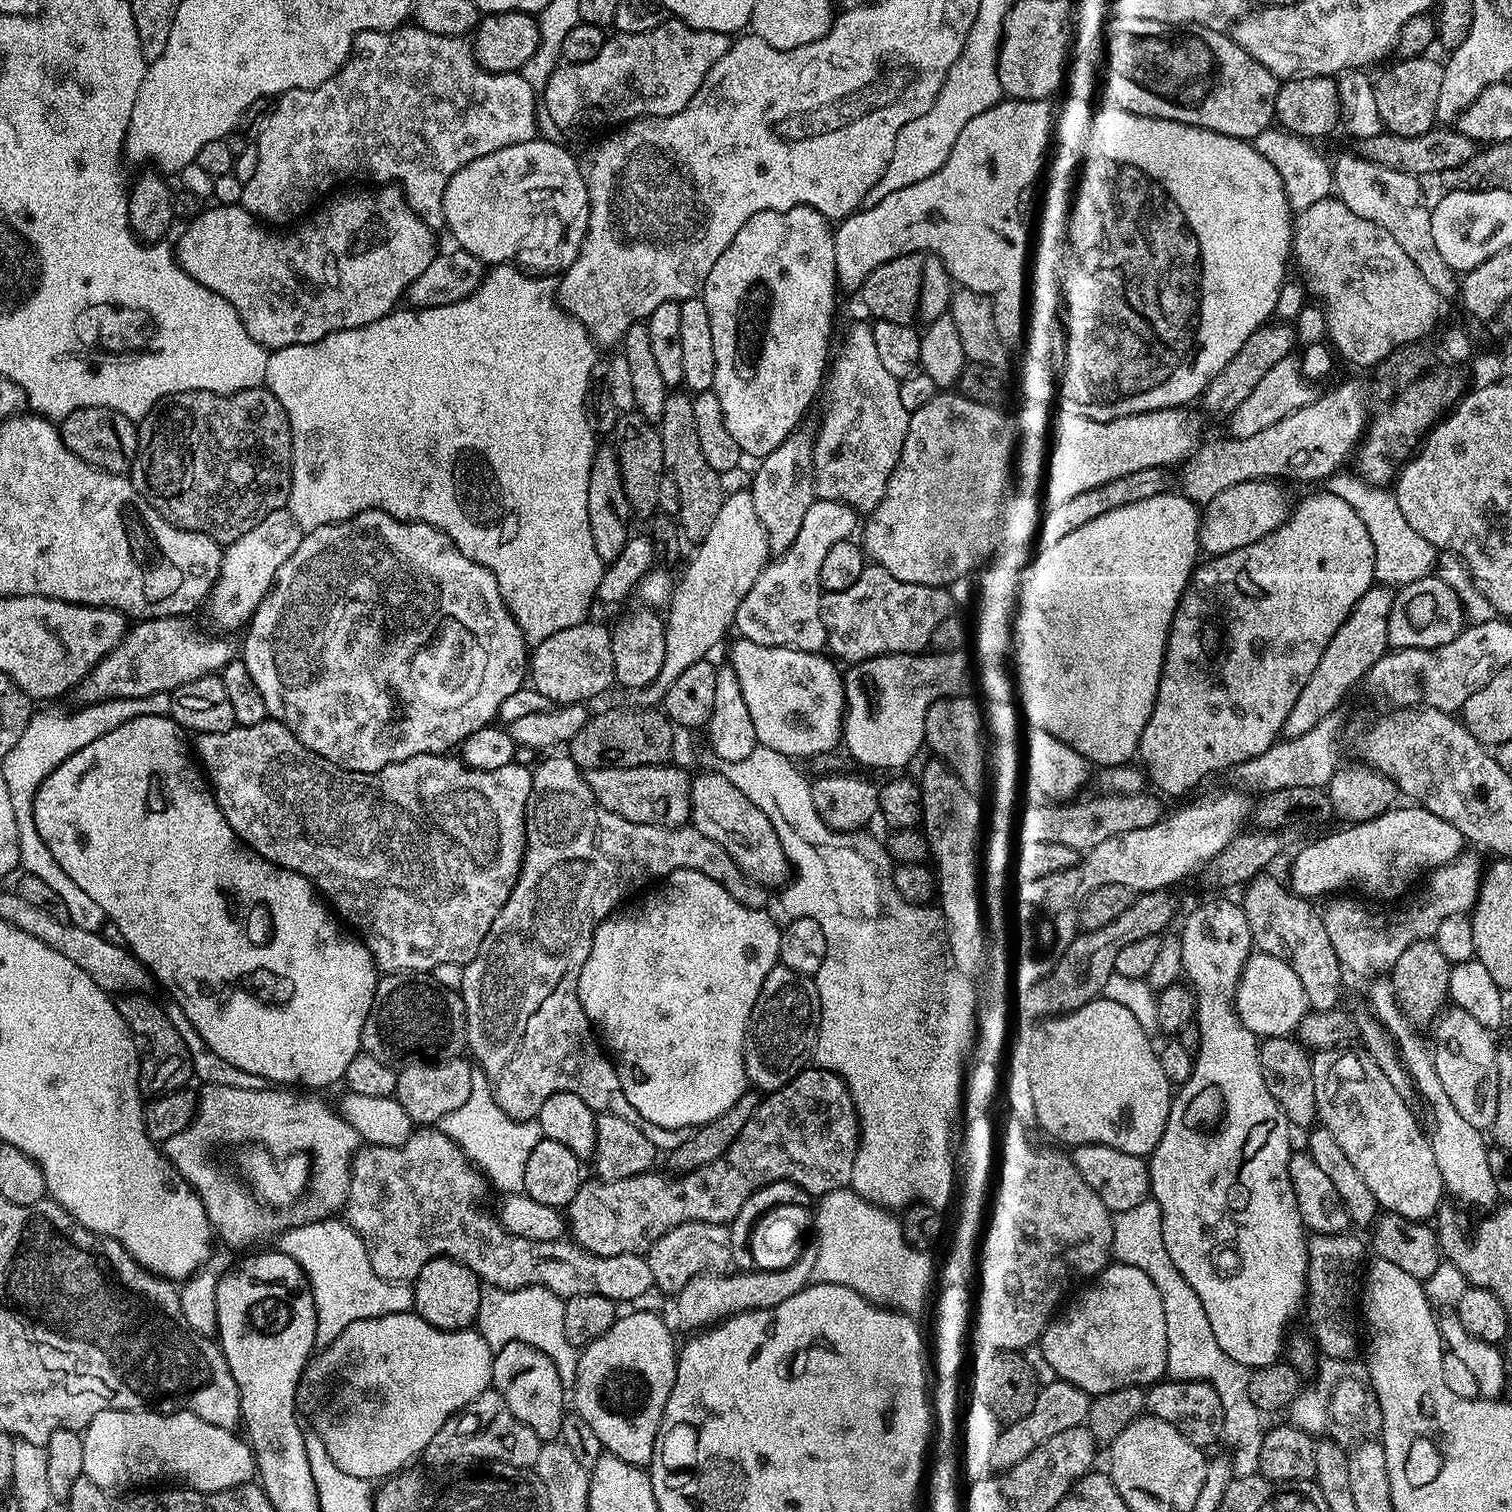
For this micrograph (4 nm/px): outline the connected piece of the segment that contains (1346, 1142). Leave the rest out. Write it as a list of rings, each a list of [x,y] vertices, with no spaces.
[[[1356,1050],[1319,1053],[1319,1064],[1316,1068],[1319,1119],[1323,1127],[1330,1129],[1338,1138],[1342,1150],[1346,1150],[1346,1158],[1350,1158],[1350,1162],[1358,1166],[1358,1174],[1362,1174],[1366,1186],[1370,1186],[1374,1198],[1384,1212],[1393,1212],[1402,1218],[1421,1222],[1431,1221],[1439,1213],[1441,1204],[1445,1203],[1446,1193],[1438,1162],[1434,1162],[1434,1150],[1429,1133],[1425,1129],[1424,1132],[1420,1129],[1411,1106],[1396,1089],[1397,1081],[1391,1080],[1376,1065],[1371,1055],[1359,1056],[1352,1051]]]

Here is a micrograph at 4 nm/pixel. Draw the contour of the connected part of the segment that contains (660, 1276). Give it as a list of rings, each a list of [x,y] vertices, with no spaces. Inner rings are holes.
[[[686,1222],[682,1226],[674,1226],[658,1242],[648,1247],[646,1259],[650,1266],[652,1283],[657,1289],[675,1294],[681,1292],[689,1282],[709,1270],[720,1274],[724,1267],[732,1264],[732,1248],[730,1246],[731,1231],[723,1224],[710,1222]]]

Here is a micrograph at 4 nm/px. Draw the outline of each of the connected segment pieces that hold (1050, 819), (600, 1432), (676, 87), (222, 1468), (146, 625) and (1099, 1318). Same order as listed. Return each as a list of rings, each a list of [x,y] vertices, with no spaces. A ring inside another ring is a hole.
[[[1147,791],[1138,792],[1134,795],[1126,794],[1107,794],[1102,798],[1096,798],[1082,804],[1080,802],[1052,802],[1056,804],[1038,804],[1027,808],[1022,824],[1018,828],[1018,838],[1028,848],[1045,847],[1049,844],[1070,846],[1081,852],[1093,850],[1104,843],[1116,840],[1125,834],[1132,833],[1134,830],[1146,830],[1146,826],[1159,824],[1162,819],[1160,813],[1159,795],[1148,796]]]
[[[632,1312],[629,1316],[621,1315],[594,1342],[583,1345],[576,1357],[576,1378],[570,1385],[570,1400],[576,1403],[574,1412],[586,1420],[598,1436],[603,1451],[609,1456],[616,1456],[622,1462],[644,1468],[652,1463],[654,1442],[658,1434],[658,1426],[662,1422],[662,1414],[666,1406],[666,1398],[670,1398],[670,1390],[676,1377],[676,1357],[678,1340],[672,1337],[668,1324],[656,1312]]]
[[[675,18],[665,19],[663,24],[654,26],[654,30],[616,32],[605,39],[602,50],[598,50],[590,62],[557,66],[548,75],[542,89],[543,111],[564,134],[575,128],[584,128],[587,124],[623,126],[630,120],[641,120],[644,116],[676,114],[686,106],[686,102],[690,102],[690,98],[694,98],[710,66],[714,66],[714,62],[726,54],[729,43],[729,33],[698,30]]]
[[[102,1410],[84,1429],[82,1446],[82,1466],[84,1475],[104,1492],[115,1493],[115,1488],[148,1486],[151,1480],[175,1482],[192,1488],[196,1492],[221,1492],[227,1488],[238,1488],[256,1476],[256,1459],[252,1457],[252,1446],[247,1439],[236,1437],[235,1431],[214,1426],[192,1412],[161,1412],[159,1410]]]
[[[168,617],[166,619],[148,619],[135,623],[125,633],[124,639],[110,654],[106,654],[86,673],[76,685],[74,695],[81,705],[99,704],[102,700],[114,698],[146,698],[159,692],[172,693],[186,682],[194,682],[203,676],[219,673],[228,661],[233,659],[232,644],[224,636],[210,636],[196,630],[185,617]]]
[[[1113,1262],[1109,1264],[1099,1276],[1095,1277],[1095,1279],[1091,1281],[1090,1286],[1085,1287],[1083,1291],[1079,1293],[1079,1296],[1080,1301],[1073,1306],[1072,1313],[1064,1320],[1064,1325],[1062,1325],[1060,1329],[1058,1329],[1059,1327],[1055,1329],[1055,1332],[1057,1332],[1054,1363],[1059,1375],[1063,1377],[1063,1379],[1065,1376],[1065,1378],[1068,1379],[1065,1381],[1067,1381],[1069,1385],[1081,1388],[1093,1397],[1100,1398],[1114,1390],[1134,1388],[1137,1386],[1151,1386],[1165,1379],[1166,1373],[1164,1373],[1164,1371],[1166,1371],[1167,1368],[1169,1371],[1170,1368],[1170,1344],[1168,1348],[1168,1312],[1170,1313],[1170,1304],[1165,1297],[1163,1288],[1161,1288],[1159,1284],[1155,1284],[1147,1268],[1142,1268],[1135,1262],[1129,1262],[1129,1264]]]

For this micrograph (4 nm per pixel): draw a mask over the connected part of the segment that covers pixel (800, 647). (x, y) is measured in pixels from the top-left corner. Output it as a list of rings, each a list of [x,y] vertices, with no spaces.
[[[813,499],[810,510],[802,514],[802,526],[798,526],[798,534],[794,542],[785,552],[779,553],[775,558],[769,559],[764,565],[764,569],[754,578],[754,586],[746,590],[746,598],[736,611],[734,621],[735,631],[740,631],[739,635],[750,642],[758,642],[762,646],[778,646],[779,648],[793,648],[799,652],[823,653],[826,648],[823,627],[820,623],[820,606],[822,603],[822,589],[820,586],[820,570],[822,561],[826,558],[830,546],[834,542],[842,542],[853,535],[852,531],[857,531],[858,514],[849,504],[843,504],[837,500]]]

